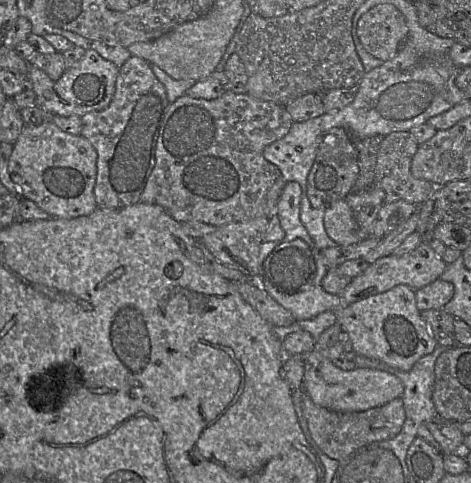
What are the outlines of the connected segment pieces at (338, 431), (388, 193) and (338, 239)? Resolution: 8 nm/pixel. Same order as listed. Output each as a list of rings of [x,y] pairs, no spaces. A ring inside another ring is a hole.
[[[305,393],[302,411],[317,447],[328,457],[339,462],[366,444],[393,439],[401,431],[406,418],[402,398],[395,398],[382,406],[366,411],[343,413],[314,404]]]
[[[409,131],[392,132],[382,138],[377,152],[374,184],[384,191],[384,202],[404,200],[418,206],[435,190],[431,182],[418,179],[411,173],[411,161],[418,145]]]
[[[345,199],[338,200],[326,207],[324,227],[327,235],[337,245],[350,245],[369,237],[357,223]]]

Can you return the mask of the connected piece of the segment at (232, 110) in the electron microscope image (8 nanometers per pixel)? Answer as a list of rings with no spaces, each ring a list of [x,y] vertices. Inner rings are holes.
[[[229,90],[213,100],[193,98],[187,94],[180,96],[174,103],[169,104],[166,109],[157,139],[155,165],[140,195],[140,201],[161,206],[180,223],[202,222],[219,227],[228,223],[247,221],[261,216],[272,217],[275,214],[276,205],[286,181],[279,168],[264,158],[263,151],[267,145],[283,138],[289,132],[293,122],[284,105],[258,100],[248,93],[234,93]]]

